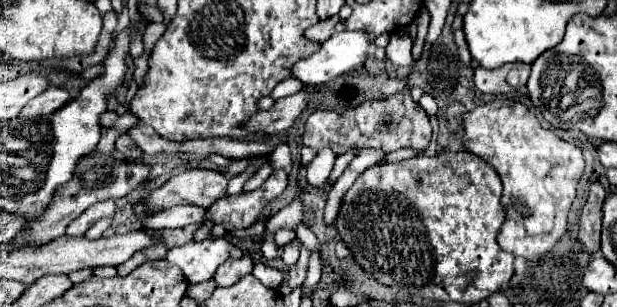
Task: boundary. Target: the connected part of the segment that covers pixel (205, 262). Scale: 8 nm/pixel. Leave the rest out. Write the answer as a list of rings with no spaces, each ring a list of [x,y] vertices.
[[[205,239],[201,243],[187,243],[167,251],[167,261],[177,265],[189,283],[203,283],[213,277],[217,267],[229,259],[235,243],[229,239]]]

